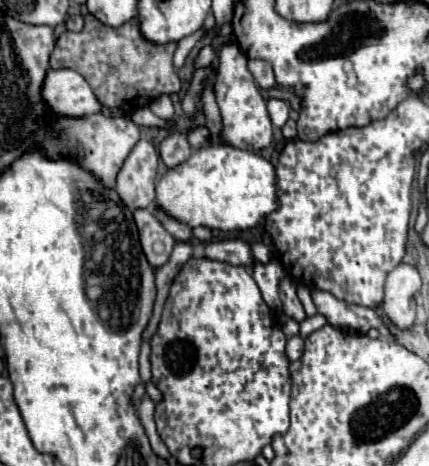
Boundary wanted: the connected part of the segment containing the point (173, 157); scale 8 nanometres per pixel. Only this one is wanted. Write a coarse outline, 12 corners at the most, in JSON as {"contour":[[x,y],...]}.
{"contour":[[172,132],[160,142],[168,168],[184,162],[192,152],[186,132]]}

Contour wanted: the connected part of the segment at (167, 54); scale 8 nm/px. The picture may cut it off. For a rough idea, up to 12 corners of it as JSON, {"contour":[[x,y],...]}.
{"contour":[[86,14],[50,66],[76,70],[102,106],[130,114],[180,90],[174,42],[144,42],[136,18]]}

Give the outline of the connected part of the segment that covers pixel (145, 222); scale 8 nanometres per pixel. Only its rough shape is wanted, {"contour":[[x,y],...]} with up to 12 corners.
{"contour":[[150,208],[134,212],[152,268],[168,262],[174,238]]}

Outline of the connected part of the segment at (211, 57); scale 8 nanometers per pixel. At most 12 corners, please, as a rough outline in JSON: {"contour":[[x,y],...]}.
{"contour":[[204,46],[194,58],[194,68],[208,66],[216,60],[216,52]]}

